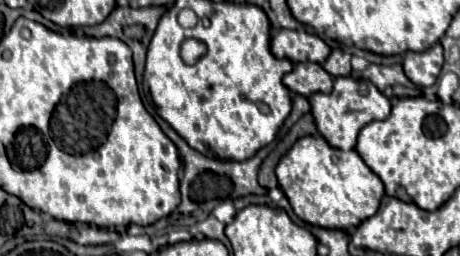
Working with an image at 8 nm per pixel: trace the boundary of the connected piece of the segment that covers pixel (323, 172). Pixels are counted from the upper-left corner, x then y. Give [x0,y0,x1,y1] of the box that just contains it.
[276,134,384,230]

